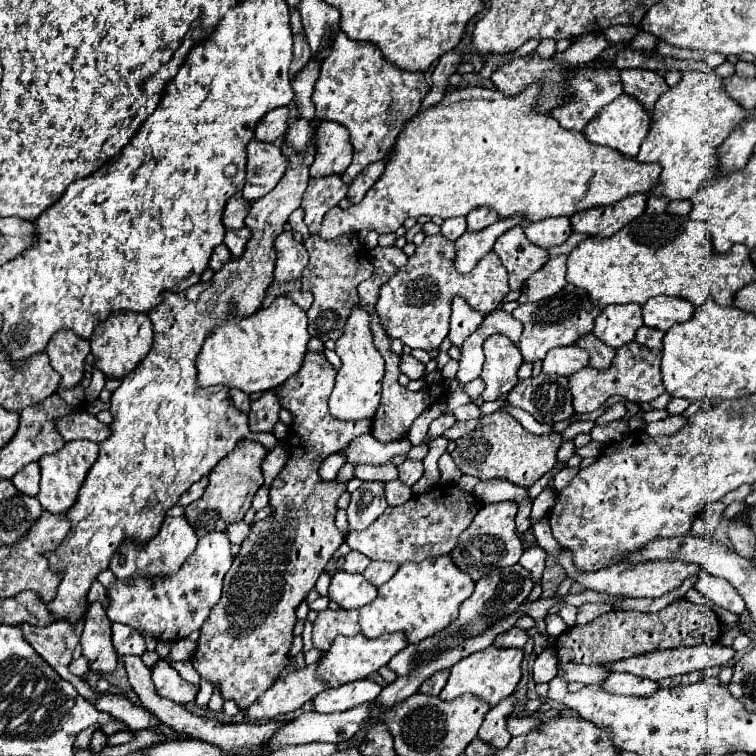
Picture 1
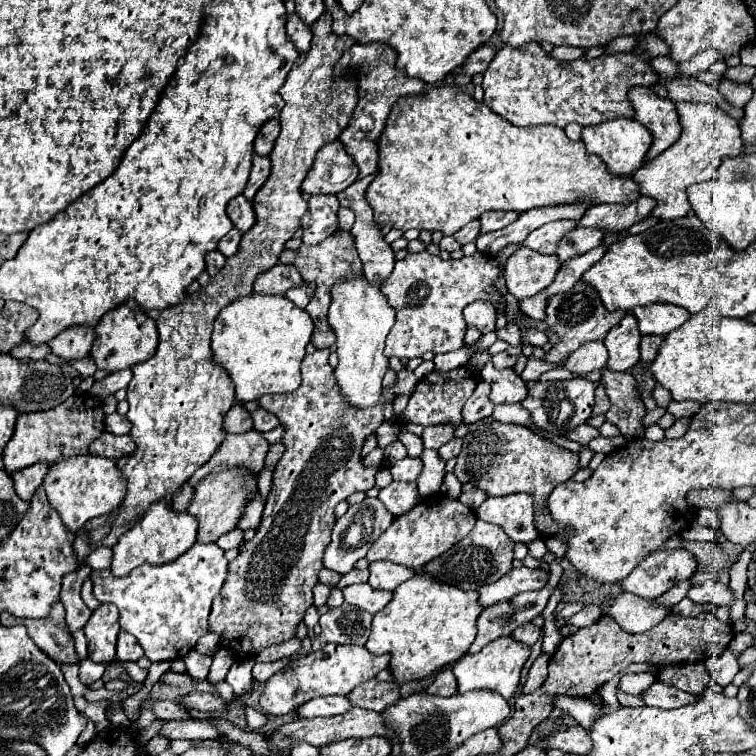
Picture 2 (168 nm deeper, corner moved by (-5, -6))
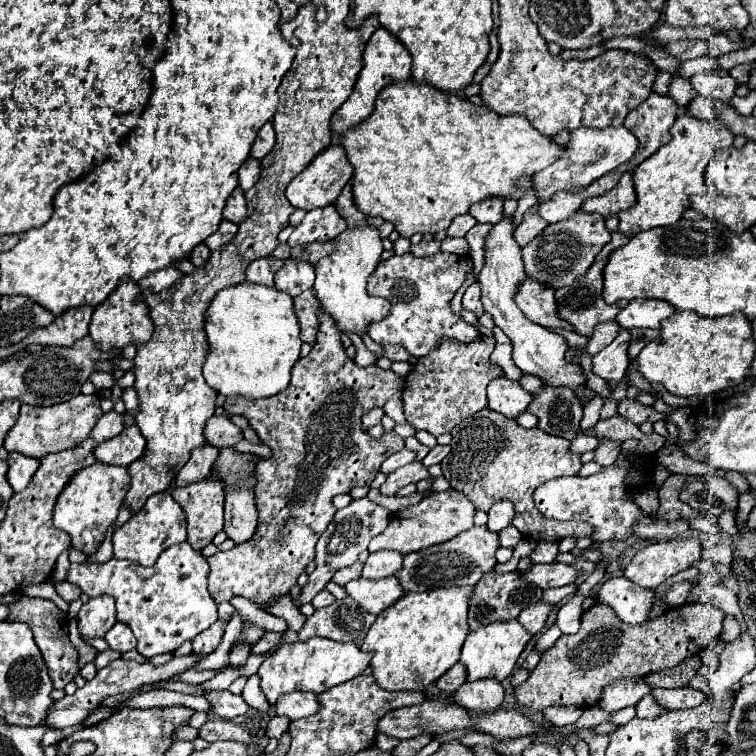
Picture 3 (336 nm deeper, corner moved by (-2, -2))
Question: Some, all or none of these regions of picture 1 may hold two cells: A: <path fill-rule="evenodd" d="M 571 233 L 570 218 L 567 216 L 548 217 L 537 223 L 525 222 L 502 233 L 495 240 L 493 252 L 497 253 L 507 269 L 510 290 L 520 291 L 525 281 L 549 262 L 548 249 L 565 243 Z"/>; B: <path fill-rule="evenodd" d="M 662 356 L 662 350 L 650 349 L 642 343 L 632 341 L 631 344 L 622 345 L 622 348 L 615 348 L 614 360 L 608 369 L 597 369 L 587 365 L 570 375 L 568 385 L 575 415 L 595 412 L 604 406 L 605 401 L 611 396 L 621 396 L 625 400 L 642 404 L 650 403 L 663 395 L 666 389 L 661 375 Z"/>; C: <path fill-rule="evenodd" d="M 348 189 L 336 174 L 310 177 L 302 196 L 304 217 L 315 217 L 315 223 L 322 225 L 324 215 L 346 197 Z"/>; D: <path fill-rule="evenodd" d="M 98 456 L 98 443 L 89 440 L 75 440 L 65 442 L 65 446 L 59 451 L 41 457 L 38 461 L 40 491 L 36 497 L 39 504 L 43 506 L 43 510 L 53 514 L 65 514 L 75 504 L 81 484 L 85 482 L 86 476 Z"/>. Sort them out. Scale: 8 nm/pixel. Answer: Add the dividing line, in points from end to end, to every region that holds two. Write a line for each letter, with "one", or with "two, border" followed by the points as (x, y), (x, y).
A: two, border (523, 224), (524, 234), (534, 244), (547, 250)
B: one
C: one
D: one

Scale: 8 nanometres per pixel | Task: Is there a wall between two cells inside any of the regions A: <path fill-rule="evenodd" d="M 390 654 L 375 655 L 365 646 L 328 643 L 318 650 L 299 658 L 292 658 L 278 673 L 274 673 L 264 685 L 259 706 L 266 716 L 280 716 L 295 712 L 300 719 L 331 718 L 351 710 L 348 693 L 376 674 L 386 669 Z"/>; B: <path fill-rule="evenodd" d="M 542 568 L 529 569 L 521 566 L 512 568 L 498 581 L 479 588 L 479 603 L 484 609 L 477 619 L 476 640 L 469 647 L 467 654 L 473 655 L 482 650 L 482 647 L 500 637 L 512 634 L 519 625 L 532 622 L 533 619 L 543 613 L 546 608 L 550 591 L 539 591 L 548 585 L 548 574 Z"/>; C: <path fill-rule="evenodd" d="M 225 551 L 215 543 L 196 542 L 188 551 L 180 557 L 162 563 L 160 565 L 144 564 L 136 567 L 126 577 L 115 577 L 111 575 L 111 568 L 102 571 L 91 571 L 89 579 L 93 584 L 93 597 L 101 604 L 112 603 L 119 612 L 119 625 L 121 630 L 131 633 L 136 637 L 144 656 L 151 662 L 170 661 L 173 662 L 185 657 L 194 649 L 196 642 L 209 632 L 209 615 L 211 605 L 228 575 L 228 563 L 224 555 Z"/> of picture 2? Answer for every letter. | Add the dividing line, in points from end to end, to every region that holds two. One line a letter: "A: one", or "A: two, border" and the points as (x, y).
A: two, border (346, 696), (316, 696), (306, 702), (302, 702), (295, 709), (295, 712)
B: two, border (538, 591), (521, 592), (508, 601), (499, 601), (484, 609)
C: one

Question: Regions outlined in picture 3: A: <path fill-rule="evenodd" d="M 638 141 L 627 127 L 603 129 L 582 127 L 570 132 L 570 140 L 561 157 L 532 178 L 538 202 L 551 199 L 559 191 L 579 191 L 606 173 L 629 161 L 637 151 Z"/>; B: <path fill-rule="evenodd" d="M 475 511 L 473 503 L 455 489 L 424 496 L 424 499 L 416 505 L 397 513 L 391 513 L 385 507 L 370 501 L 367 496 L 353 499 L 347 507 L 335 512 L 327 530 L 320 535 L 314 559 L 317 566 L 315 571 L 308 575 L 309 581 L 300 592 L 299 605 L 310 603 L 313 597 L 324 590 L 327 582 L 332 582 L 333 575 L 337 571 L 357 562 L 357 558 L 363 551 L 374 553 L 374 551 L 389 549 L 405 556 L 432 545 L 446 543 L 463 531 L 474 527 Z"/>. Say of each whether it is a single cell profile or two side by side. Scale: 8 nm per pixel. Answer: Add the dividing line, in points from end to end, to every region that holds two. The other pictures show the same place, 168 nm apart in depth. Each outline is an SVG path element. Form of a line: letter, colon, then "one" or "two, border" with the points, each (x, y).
A: one
B: two, border (392, 513), (387, 525), (368, 543), (368, 549)

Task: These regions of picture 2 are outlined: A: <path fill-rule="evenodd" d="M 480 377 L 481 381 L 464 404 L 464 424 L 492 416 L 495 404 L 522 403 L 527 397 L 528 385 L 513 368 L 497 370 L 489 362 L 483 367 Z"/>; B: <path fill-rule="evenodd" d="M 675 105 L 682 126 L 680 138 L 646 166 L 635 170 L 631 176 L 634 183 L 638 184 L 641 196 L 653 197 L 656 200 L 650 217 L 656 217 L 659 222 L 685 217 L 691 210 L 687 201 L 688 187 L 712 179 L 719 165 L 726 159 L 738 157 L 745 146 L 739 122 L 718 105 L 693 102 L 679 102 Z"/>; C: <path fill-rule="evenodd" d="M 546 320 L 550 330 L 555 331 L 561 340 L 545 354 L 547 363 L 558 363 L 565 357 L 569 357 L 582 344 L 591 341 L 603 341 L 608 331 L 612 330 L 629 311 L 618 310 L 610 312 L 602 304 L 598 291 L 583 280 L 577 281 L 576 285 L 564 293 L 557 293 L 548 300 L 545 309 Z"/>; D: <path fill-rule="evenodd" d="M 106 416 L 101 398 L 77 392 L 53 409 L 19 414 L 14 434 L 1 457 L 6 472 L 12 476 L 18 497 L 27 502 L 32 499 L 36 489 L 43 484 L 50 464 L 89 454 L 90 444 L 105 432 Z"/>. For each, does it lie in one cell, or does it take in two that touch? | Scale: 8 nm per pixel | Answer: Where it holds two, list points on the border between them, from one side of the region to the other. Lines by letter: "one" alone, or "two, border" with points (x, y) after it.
A: two, border (481, 380), (483, 379), (490, 387), (488, 397), (494, 404)
B: one
C: one
D: two, border (51, 463), (46, 461), (33, 462), (29, 466), (15, 470), (11, 474)

